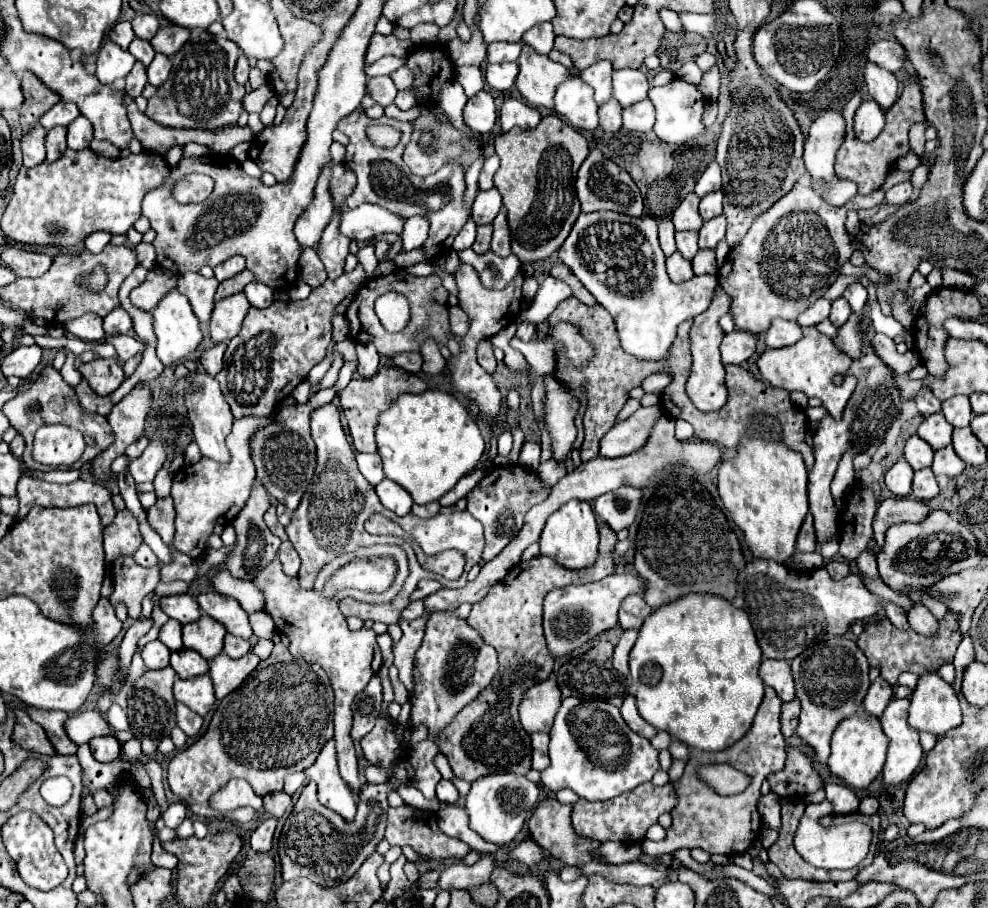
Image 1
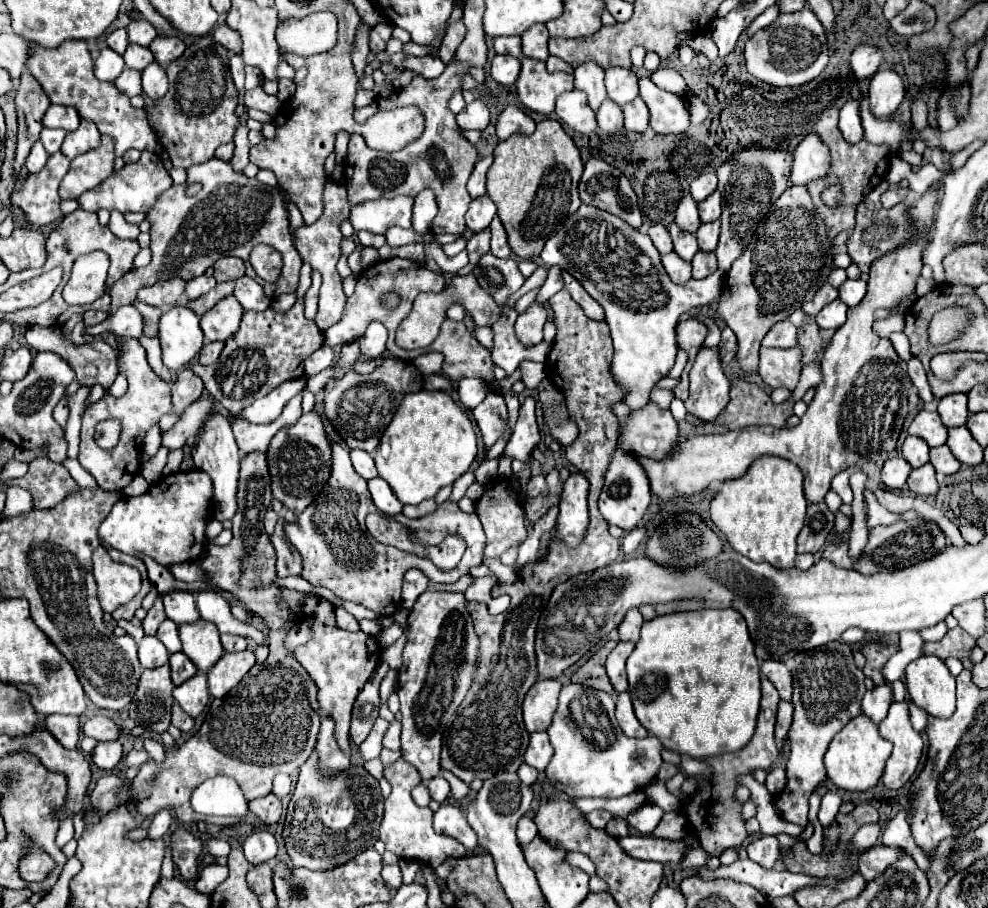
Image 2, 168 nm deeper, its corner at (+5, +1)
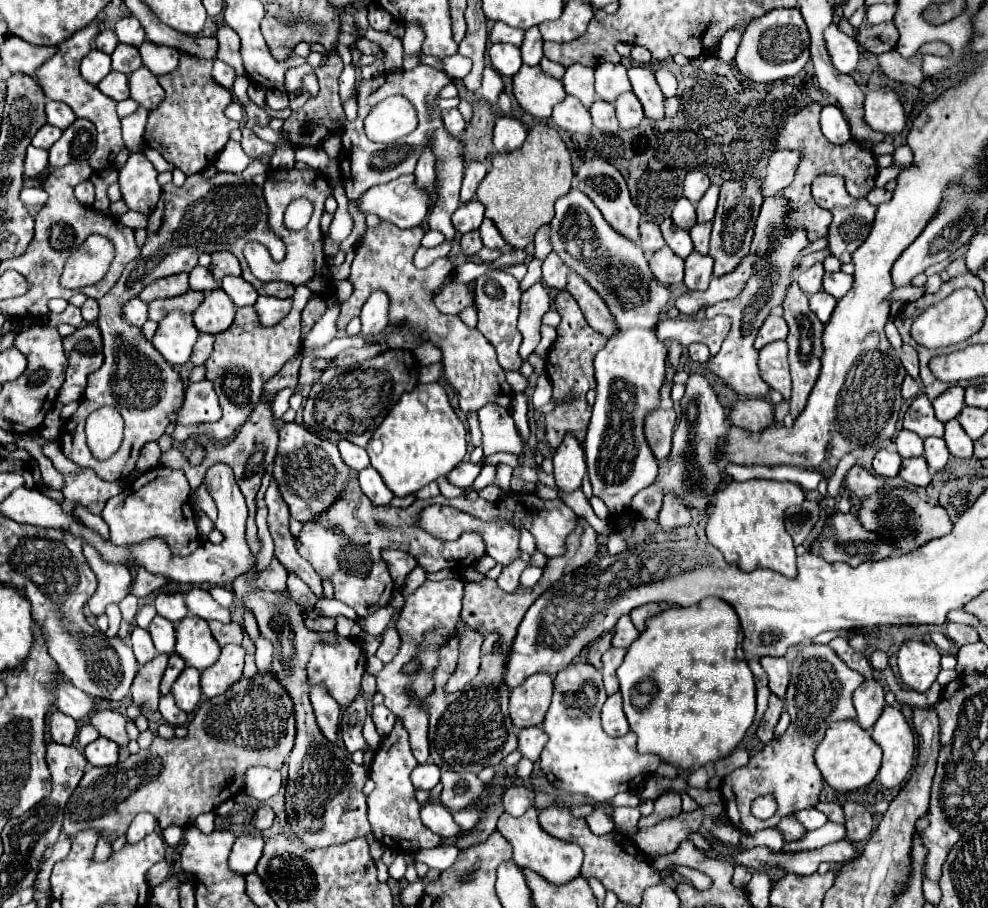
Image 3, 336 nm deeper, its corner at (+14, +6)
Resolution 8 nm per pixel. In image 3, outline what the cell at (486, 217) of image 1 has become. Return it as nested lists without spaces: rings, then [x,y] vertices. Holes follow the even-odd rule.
[[[473,198],[473,200],[469,200],[467,204],[463,204],[463,206],[459,206],[455,210],[451,222],[453,222],[453,226],[455,226],[455,230],[459,234],[473,232],[473,230],[477,230],[481,226],[483,212],[485,212],[485,206],[477,198]]]

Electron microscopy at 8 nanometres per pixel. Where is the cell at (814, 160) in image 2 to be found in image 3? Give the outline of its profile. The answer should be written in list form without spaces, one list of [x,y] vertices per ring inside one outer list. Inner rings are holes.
[[[793,150],[775,152],[769,158],[767,172],[765,172],[763,182],[761,182],[761,194],[763,196],[779,194],[785,186],[789,186],[791,180],[793,180],[793,174],[795,174],[795,168],[797,168],[799,160],[801,160],[799,152],[793,152]]]

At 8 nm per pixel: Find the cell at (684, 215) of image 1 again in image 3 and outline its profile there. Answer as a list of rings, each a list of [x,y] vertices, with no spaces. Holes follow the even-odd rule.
[[[679,198],[675,208],[673,208],[673,214],[671,214],[673,222],[683,228],[683,230],[691,230],[693,224],[695,224],[695,206],[689,204],[685,198]]]

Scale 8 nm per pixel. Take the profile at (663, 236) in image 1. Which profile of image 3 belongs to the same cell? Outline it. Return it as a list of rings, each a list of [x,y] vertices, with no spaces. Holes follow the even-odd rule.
[[[641,222],[639,224],[639,232],[641,232],[641,248],[647,256],[655,254],[657,250],[661,250],[665,246],[665,240],[661,236],[661,230],[657,224],[653,222]]]

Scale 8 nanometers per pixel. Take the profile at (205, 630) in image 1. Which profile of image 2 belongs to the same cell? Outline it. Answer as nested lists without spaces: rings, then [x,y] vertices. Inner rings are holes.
[[[198,619],[190,625],[180,625],[180,639],[184,645],[182,651],[202,671],[208,671],[224,653],[218,629],[204,619]]]

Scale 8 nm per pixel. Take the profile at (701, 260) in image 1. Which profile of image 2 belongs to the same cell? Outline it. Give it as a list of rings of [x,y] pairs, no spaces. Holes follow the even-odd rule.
[[[698,251],[692,259],[692,277],[694,279],[704,279],[710,273],[714,273],[718,269],[716,263],[716,255],[714,253],[706,253],[706,251]]]

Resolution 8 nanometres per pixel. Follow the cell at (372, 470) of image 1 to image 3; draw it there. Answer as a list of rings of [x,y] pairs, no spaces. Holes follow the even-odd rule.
[[[341,440],[341,442],[339,442],[339,452],[341,452],[341,458],[345,460],[345,464],[347,464],[351,470],[355,470],[355,472],[359,472],[359,470],[363,470],[363,468],[369,466],[367,450],[355,446],[353,442]]]

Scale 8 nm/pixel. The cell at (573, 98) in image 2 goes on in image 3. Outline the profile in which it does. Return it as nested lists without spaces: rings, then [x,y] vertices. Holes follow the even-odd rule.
[[[567,96],[561,104],[553,108],[553,122],[571,134],[589,134],[593,130],[591,114],[581,102],[573,96]]]

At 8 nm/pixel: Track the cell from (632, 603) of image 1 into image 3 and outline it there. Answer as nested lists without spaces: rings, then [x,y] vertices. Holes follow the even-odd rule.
[[[621,616],[617,626],[615,626],[615,636],[613,636],[613,646],[619,648],[629,648],[639,636],[639,630],[633,626],[629,616]]]

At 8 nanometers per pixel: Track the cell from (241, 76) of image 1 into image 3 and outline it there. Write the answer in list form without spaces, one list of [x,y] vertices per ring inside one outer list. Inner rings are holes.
[[[215,60],[215,64],[213,64],[213,80],[215,80],[217,84],[221,84],[223,88],[231,90],[231,88],[233,88],[233,82],[235,82],[235,72],[233,72],[233,68],[229,68],[225,62]]]

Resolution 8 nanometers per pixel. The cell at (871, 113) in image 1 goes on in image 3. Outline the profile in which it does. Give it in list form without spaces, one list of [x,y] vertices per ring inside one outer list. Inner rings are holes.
[[[827,104],[821,110],[821,132],[833,144],[845,144],[853,140],[849,122],[843,118],[843,112],[835,104]]]

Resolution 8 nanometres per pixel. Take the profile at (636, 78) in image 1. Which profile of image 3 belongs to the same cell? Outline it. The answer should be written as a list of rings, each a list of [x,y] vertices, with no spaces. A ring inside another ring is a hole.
[[[601,64],[595,68],[595,94],[599,100],[615,102],[619,94],[629,92],[631,82],[627,78],[627,68],[623,64]]]

